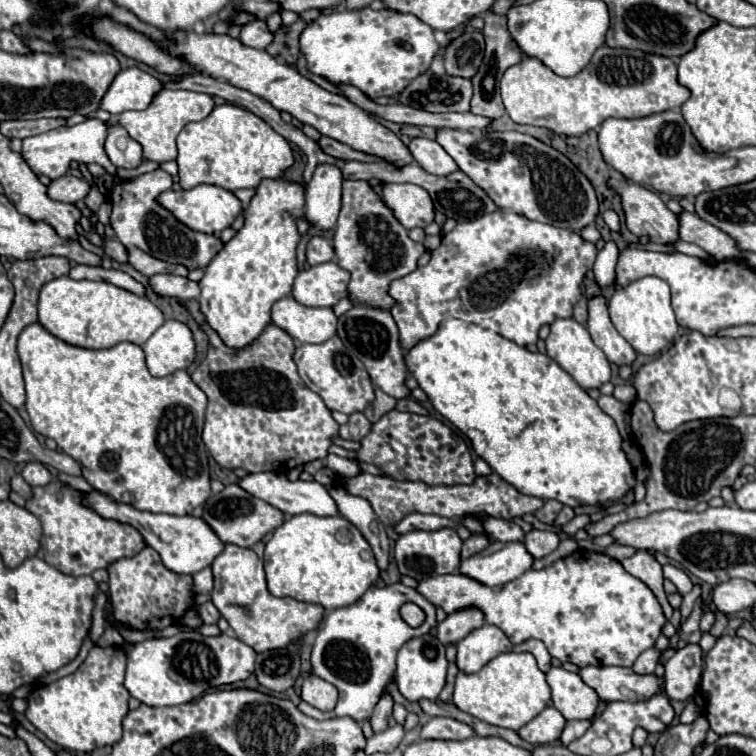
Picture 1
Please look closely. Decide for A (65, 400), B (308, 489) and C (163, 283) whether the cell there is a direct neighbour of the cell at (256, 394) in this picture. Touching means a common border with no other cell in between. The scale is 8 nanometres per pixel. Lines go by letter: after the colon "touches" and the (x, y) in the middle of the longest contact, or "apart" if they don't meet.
A: touches (204, 415)
B: touches (267, 471)
C: touches (188, 299)

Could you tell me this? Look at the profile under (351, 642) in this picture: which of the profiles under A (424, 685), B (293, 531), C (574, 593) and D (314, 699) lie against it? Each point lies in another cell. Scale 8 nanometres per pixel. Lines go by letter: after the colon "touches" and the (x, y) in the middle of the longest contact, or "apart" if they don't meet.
A: touches (402, 645)
B: touches (351, 603)
C: touches (425, 597)
D: touches (330, 683)

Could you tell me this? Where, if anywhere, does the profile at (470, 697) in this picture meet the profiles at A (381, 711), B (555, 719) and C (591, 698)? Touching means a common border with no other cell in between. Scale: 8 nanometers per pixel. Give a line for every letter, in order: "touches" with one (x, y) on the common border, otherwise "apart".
A: apart
B: touches (534, 717)
C: touches (549, 686)

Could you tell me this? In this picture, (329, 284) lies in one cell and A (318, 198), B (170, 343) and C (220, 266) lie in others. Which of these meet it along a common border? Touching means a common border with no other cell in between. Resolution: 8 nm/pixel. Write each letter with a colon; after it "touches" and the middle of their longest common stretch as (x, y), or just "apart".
A: apart
B: apart
C: touches (292, 282)

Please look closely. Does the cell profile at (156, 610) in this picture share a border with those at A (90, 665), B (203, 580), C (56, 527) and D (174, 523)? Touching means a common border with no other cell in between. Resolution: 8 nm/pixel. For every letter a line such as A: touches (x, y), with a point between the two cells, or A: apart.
A: apart
B: touches (192, 585)
C: touches (126, 557)
D: touches (164, 565)

